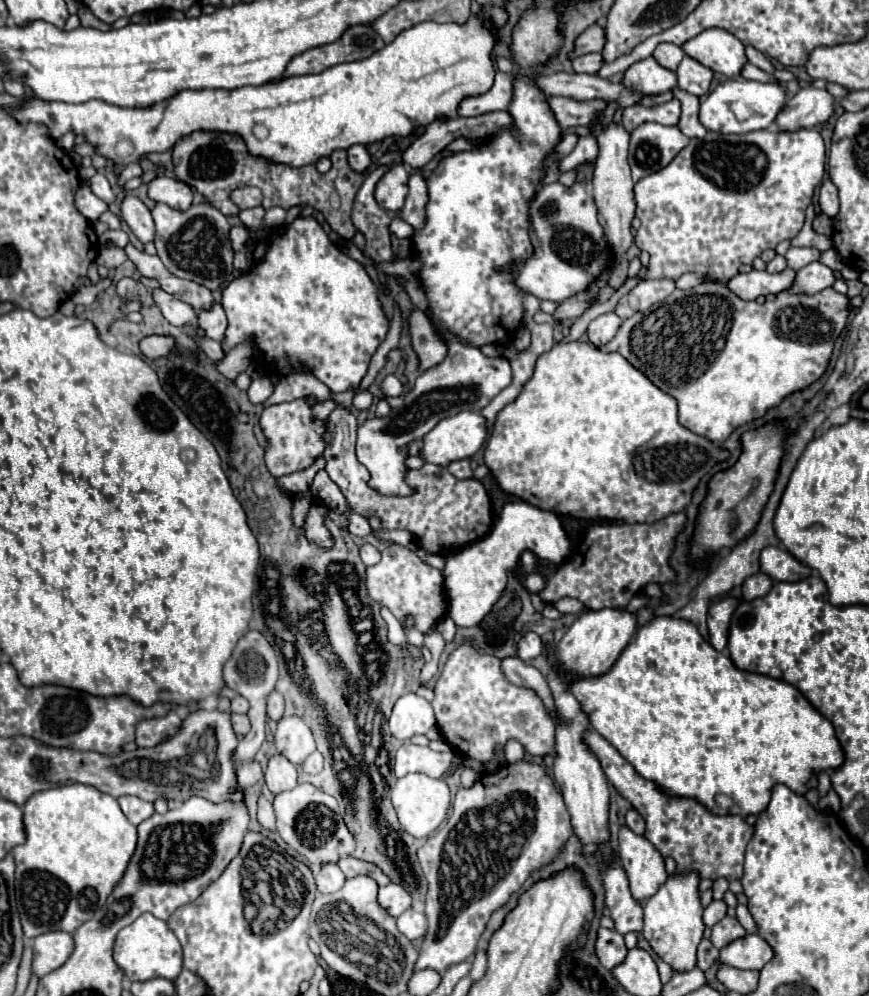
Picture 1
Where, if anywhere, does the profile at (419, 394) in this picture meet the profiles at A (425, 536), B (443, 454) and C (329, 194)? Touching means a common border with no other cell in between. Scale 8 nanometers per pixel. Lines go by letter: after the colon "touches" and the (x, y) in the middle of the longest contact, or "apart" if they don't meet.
A: touches (369, 474)
B: touches (447, 417)
C: apart

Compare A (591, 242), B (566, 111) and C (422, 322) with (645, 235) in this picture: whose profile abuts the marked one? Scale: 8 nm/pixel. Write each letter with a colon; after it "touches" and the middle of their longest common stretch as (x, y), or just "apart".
A: apart
B: apart
C: apart

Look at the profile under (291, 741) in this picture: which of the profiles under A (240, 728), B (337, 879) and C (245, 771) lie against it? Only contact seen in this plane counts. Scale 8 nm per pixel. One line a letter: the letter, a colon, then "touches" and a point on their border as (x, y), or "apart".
A: apart
B: apart
C: apart

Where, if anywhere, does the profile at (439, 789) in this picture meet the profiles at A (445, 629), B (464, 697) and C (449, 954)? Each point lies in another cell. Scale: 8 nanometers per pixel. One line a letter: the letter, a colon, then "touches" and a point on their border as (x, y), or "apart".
A: apart
B: apart
C: touches (445, 819)

